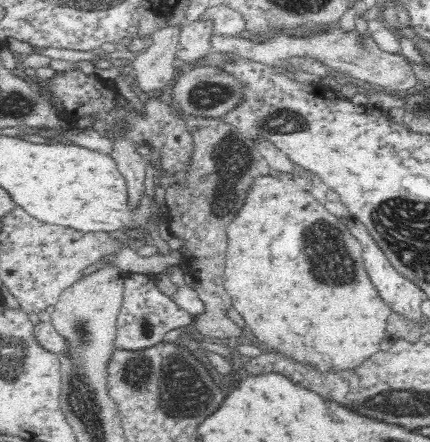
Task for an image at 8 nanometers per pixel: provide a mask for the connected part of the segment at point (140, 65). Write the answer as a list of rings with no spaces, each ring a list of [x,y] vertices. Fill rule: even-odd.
[[[169,26],[152,36],[153,43],[138,54],[132,62],[131,74],[136,77],[136,85],[142,93],[165,90],[174,81],[179,71],[174,67],[178,26]]]

